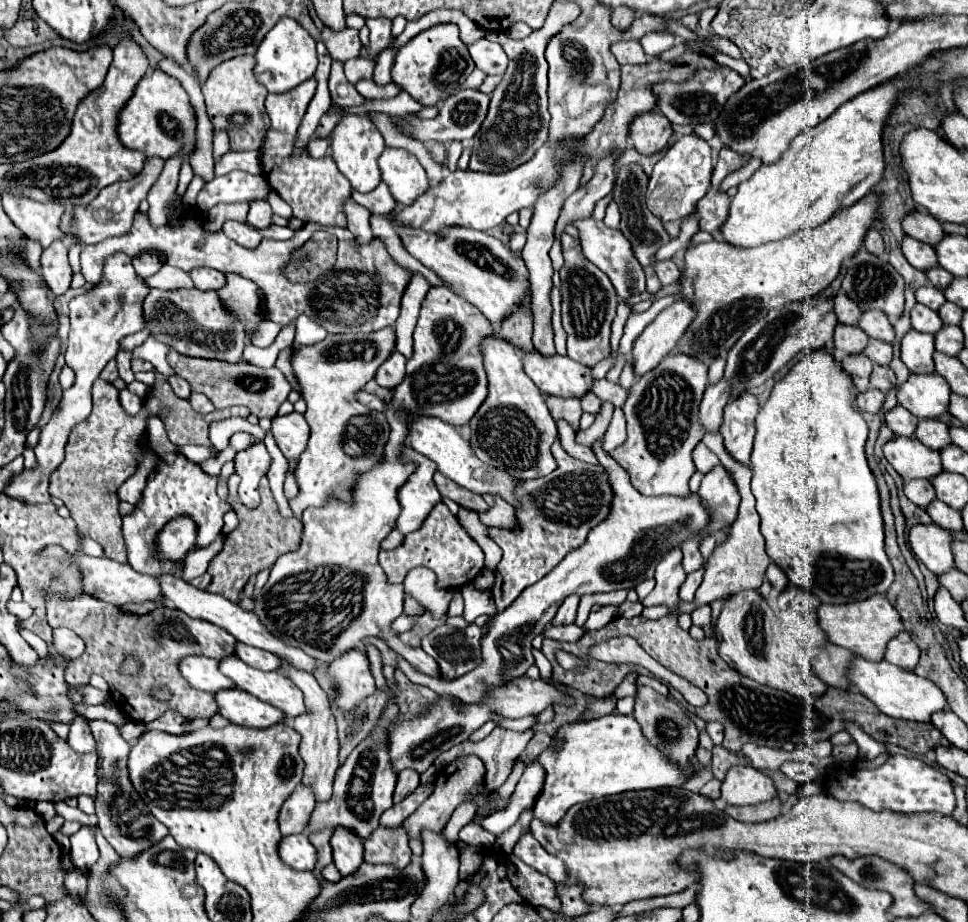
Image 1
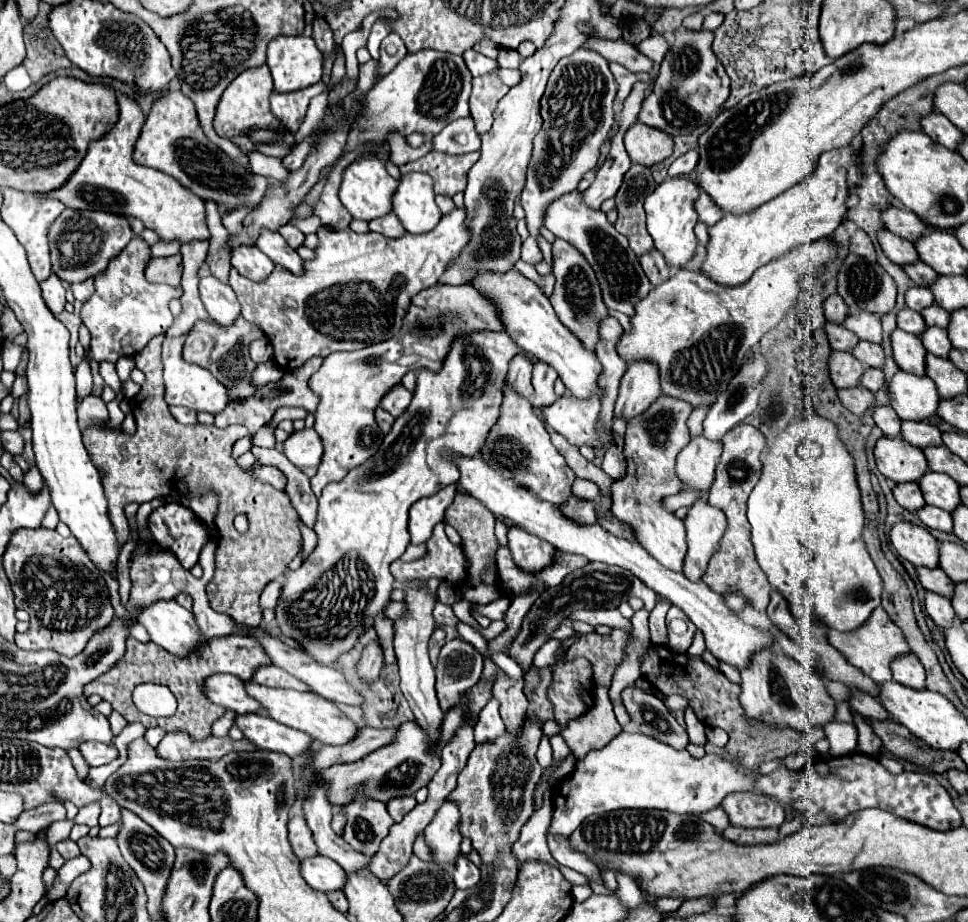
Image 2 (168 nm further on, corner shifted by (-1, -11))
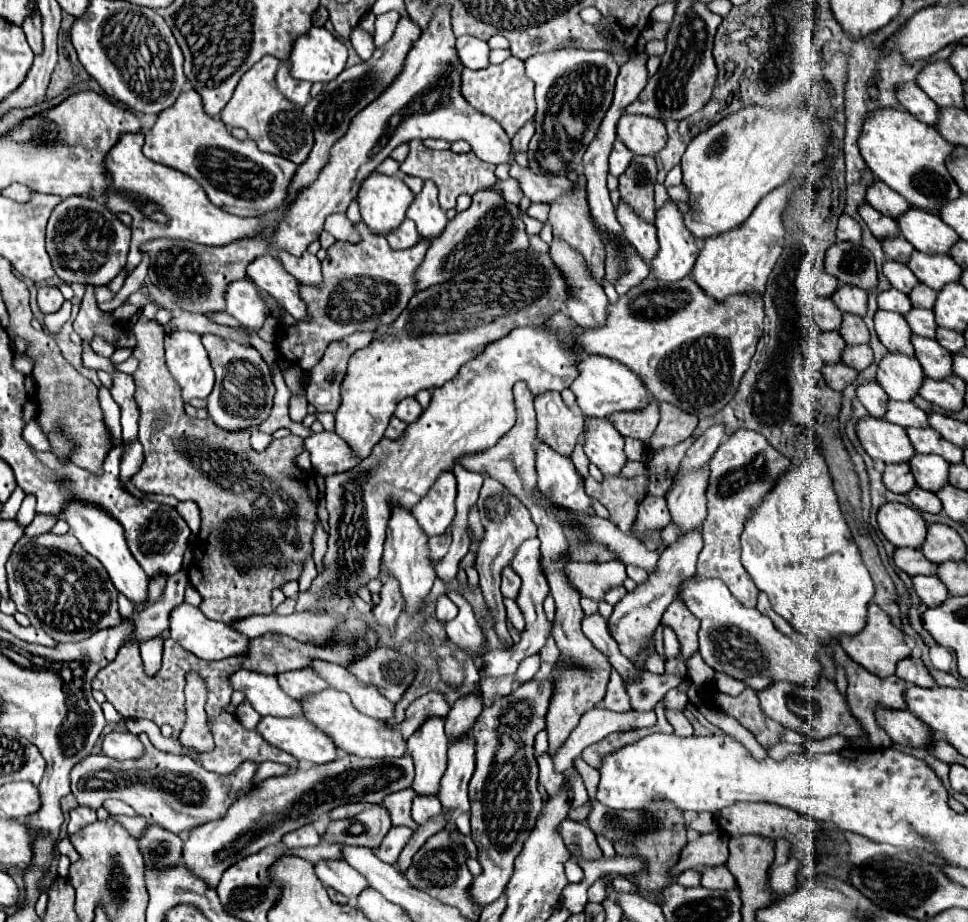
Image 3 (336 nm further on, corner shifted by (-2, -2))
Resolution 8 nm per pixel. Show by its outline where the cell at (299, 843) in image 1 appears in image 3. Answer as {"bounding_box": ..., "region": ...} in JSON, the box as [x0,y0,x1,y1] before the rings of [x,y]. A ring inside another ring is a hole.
{"bounding_box":[314,860,368,900],"region":[[[322,860],[314,866],[314,870],[324,886],[336,888],[350,900],[356,900],[360,896],[360,890],[368,888],[366,878],[344,860]]]}

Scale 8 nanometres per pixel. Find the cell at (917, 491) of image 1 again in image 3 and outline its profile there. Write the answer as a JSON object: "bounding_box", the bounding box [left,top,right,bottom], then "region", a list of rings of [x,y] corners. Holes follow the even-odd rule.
{"bounding_box":[882,462,916,494],"region":[[[906,462],[904,464],[888,464],[882,474],[882,480],[884,480],[884,486],[896,494],[908,494],[916,486],[910,466]]]}

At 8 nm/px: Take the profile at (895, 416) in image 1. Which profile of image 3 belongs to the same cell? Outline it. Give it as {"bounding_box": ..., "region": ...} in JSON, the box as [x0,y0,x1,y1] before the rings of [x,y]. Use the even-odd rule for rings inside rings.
{"bounding_box":[856,382,888,418],"region":[[[864,382],[856,388],[856,396],[858,400],[864,404],[864,408],[868,410],[868,414],[876,416],[876,418],[884,418],[884,410],[886,410],[886,402],[888,396],[882,390],[882,386],[878,386],[878,382]]]}

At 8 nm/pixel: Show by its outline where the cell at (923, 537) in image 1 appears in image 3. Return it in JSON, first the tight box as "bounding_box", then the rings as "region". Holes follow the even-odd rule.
{"bounding_box":[878,502,926,548],"region":[[[886,502],[880,506],[878,514],[878,528],[896,548],[920,548],[926,538],[926,522],[918,510],[898,504]]]}

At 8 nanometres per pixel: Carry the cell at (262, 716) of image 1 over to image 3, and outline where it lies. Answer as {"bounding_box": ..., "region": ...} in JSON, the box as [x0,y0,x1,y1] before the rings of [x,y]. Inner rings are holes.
{"bounding_box":[256,716,338,764],"region":[[[264,716],[256,728],[272,746],[296,756],[302,762],[312,764],[326,764],[336,760],[338,748],[324,734],[318,730],[308,718],[276,718]]]}

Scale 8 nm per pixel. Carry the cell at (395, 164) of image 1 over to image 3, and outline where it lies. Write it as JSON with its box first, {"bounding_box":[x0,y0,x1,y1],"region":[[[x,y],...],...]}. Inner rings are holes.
{"bounding_box":[408,182,448,240],"region":[[[424,182],[422,192],[414,198],[412,206],[408,208],[408,218],[414,220],[422,238],[434,240],[444,232],[448,218],[438,204],[438,188],[434,186],[434,182]]]}

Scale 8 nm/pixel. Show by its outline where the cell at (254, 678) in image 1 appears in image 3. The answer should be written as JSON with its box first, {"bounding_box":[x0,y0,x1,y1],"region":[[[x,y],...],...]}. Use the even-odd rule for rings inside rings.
{"bounding_box":[302,688,406,758],"region":[[[328,688],[324,692],[312,694],[302,700],[302,708],[304,716],[316,722],[316,726],[322,732],[326,732],[334,740],[334,744],[346,754],[356,754],[364,758],[402,758],[406,754],[406,744],[402,734],[394,730],[388,722],[380,722],[376,718],[360,714],[360,710],[352,706],[352,700],[344,692]]]}

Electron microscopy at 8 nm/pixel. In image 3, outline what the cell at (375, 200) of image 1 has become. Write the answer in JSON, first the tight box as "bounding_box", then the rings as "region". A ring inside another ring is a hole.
{"bounding_box":[386,218,420,250],"region":[[[408,218],[406,222],[402,222],[400,230],[388,234],[386,240],[388,240],[388,244],[390,244],[394,250],[406,250],[406,248],[414,246],[414,244],[420,240],[420,236],[418,236],[418,232],[416,232],[414,222]]]}

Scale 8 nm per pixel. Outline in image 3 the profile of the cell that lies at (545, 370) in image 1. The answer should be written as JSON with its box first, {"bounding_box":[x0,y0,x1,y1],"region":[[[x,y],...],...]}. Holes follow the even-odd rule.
{"bounding_box":[582,418,624,476],"region":[[[584,418],[586,428],[582,434],[584,452],[604,476],[620,476],[624,462],[624,438],[614,430],[608,418]]]}

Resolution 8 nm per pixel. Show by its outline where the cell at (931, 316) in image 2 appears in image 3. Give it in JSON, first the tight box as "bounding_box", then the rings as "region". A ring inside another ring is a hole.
{"bounding_box":[908,282,936,308],"region":[[[918,282],[912,292],[908,294],[912,306],[918,306],[918,308],[932,308],[934,302],[936,302],[936,292],[928,286],[924,286],[922,282]]]}

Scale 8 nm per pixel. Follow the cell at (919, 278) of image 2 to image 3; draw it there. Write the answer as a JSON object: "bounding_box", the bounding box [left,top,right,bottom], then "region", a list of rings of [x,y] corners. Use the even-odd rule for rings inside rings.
{"bounding_box":[882,234,914,264],"region":[[[898,234],[894,238],[884,238],[882,240],[882,250],[886,252],[886,256],[890,260],[896,260],[896,262],[902,262],[904,264],[904,262],[908,262],[914,246],[910,246],[908,240],[904,240],[904,236]]]}

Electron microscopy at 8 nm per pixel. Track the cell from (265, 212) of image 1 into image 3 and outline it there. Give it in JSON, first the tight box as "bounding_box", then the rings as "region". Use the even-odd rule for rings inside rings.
{"bounding_box":[280,252,322,286],"region":[[[304,252],[300,258],[290,256],[290,254],[280,254],[280,262],[286,268],[286,272],[292,274],[300,284],[304,284],[304,286],[320,286],[322,284],[320,260],[314,254]]]}

